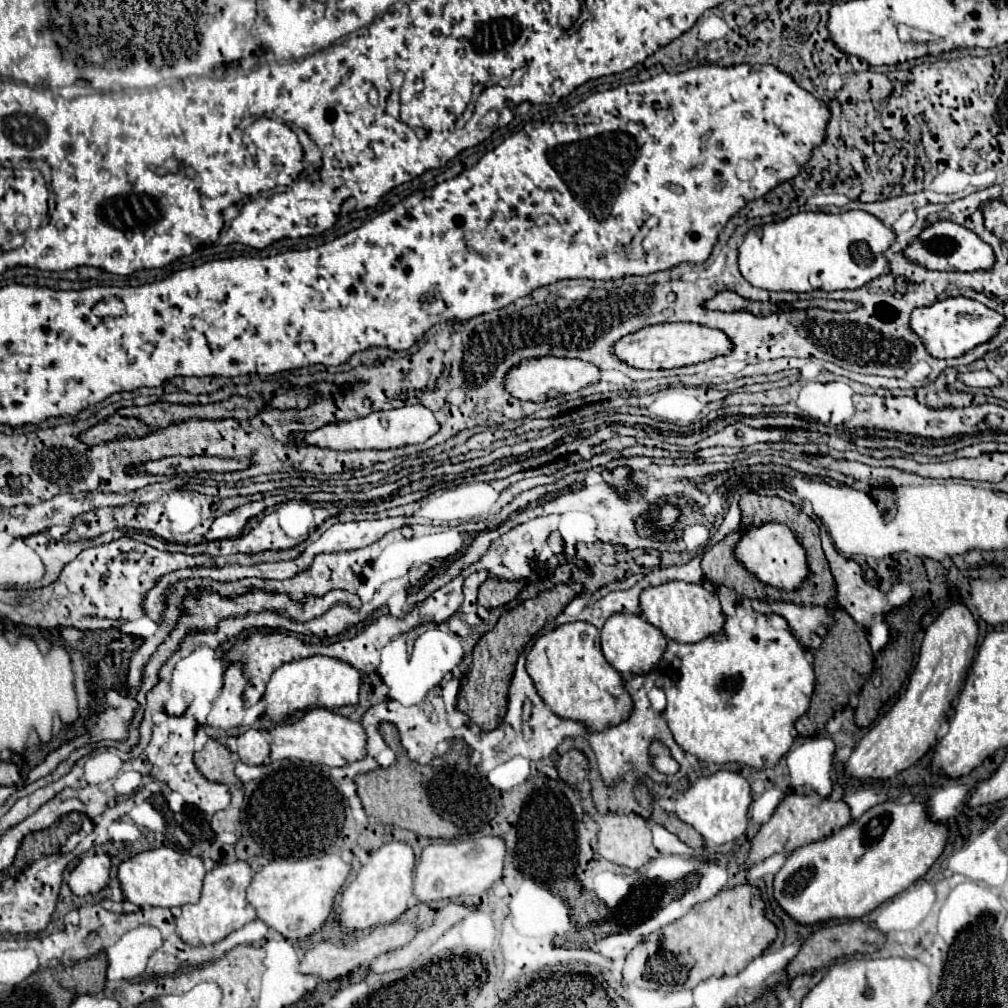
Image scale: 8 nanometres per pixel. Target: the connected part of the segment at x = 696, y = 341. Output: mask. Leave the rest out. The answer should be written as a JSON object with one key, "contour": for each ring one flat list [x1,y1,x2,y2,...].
{"contour":[[664,322,658,326,644,326,642,330,628,334,626,338,620,338,614,342,614,354,622,362,626,362,632,368,644,368,644,370,658,370,658,368,678,368,688,364,698,364,722,354,728,354,732,348,728,336,720,330,712,330,708,326,700,324,684,324,684,322]]}

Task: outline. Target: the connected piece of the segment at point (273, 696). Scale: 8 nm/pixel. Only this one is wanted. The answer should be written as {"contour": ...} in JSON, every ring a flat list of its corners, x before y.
{"contour":[[316,654,316,656,286,662,278,670,274,670,266,686,266,692,264,692,264,698,268,700,266,714,274,720,282,720,294,710,308,710,314,706,334,710,346,704,356,704,360,682,362,682,362,672,340,658]]}

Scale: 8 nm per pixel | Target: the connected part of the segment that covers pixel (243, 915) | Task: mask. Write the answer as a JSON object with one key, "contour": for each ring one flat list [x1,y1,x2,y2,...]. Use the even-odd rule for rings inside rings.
{"contour":[[236,860,230,864,218,864,214,870,210,870,204,878,204,888,200,902,182,906,182,914,176,920,176,932,178,936,192,944,214,944,226,938,230,932,242,928,250,920,256,918,256,910,246,902,246,886,252,882,252,868,244,860]]}

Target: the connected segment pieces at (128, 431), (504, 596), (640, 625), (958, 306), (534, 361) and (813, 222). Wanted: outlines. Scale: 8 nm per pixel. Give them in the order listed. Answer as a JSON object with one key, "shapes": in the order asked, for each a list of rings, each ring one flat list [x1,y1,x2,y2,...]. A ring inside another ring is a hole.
{"shapes":[[[114,414,102,422,98,422,96,426,88,428,86,432,82,432,78,438,82,442,86,442,88,446,92,444,100,444,100,442,108,442,120,436,130,436,130,438,138,438,148,434,150,428,144,426,140,420,136,418,122,418,120,414]],[[488,576,478,590,478,604,484,608,496,608,514,600,518,592,518,582,498,582,498,578]],[[614,614,602,626,602,652,606,660,622,674,640,674,652,670,666,648,666,636,640,614]],[[964,296,946,298,946,300,934,302,930,306,914,308,914,312,910,316,910,328,918,334,918,338,922,338,926,352,934,358,962,356,970,348,986,342,1002,322,1004,322,1004,316,1000,316,998,312,990,310,988,306,984,306,972,298,964,298]],[[542,356,542,358,524,358,516,366,512,366,506,372,504,384,508,394,512,394,518,400,530,400,530,402,544,402,548,398,556,398,560,394,576,392,600,378,600,372,594,364,582,362,578,358,554,358,554,356]],[[864,210,840,214,798,212,786,220,760,224,744,234,738,246,738,266,742,276,764,290,844,290,860,288,876,276,888,272,884,250,894,242,894,232]]]}

